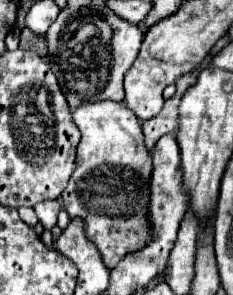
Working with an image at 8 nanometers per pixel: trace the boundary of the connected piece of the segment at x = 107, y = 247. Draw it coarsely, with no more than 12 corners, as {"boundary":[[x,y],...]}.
{"boundary":[[123,102],[73,110],[63,206],[107,268],[147,244],[151,156]]}

